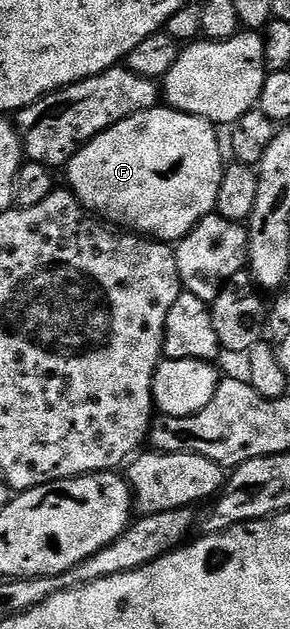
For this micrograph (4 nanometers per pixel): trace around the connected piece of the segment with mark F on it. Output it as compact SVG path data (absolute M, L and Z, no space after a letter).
M159 105L147 111L136 113L124 121L112 125L107 131L100 133L92 141L88 141L70 158L70 162L64 171L64 174L70 178L70 183L68 183L69 190L73 191L78 202L87 211L97 216L99 220L105 221L115 228L125 229L130 233L137 233L143 237L157 239L160 243L177 244L178 240L188 233L192 233L192 229L200 220L215 214L216 211L216 197L220 193L220 181L222 180L222 172L224 170L224 162L222 163L222 151L224 155L224 147L223 144L222 147L218 144L218 135L214 131L217 131L215 124L209 123L206 119L201 119L188 113L173 111L173 109L165 105Z

